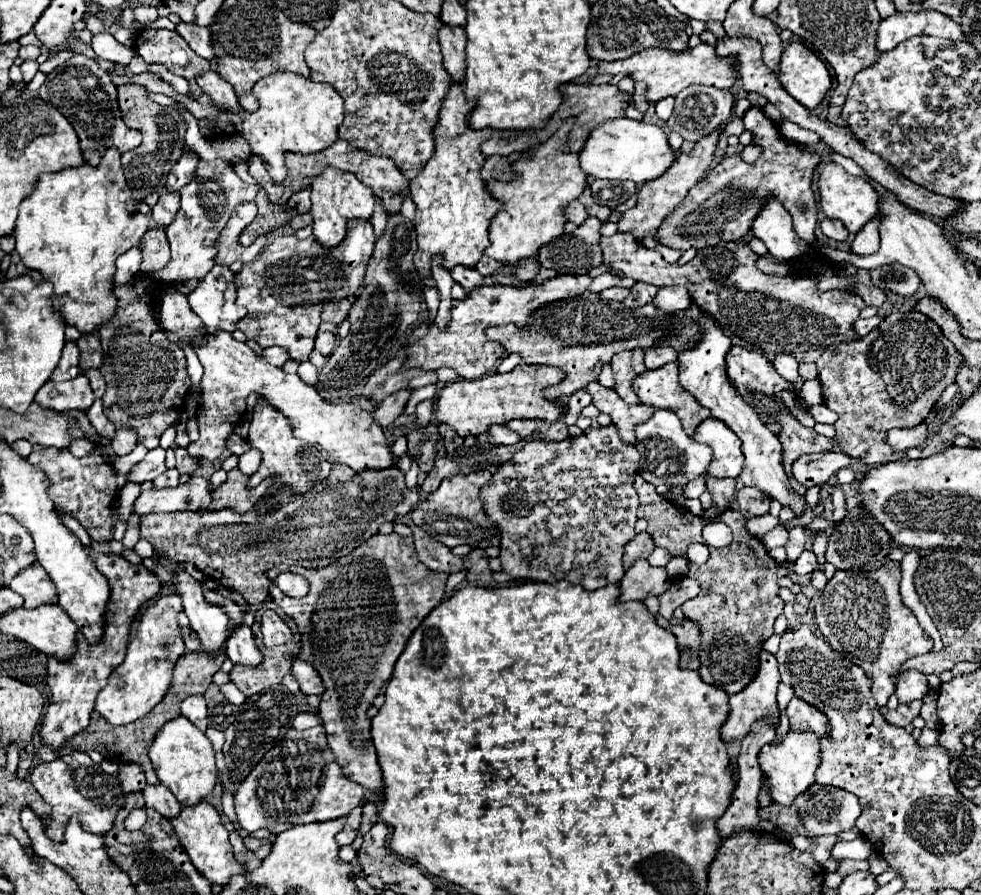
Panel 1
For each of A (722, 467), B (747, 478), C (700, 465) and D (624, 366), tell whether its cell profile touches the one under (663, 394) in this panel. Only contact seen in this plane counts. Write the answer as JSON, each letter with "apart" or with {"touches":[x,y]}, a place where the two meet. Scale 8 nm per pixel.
{"A":{"touches":[699,424]},"B":{"touches":[689,391]},"C":{"touches":[679,420]},"D":{"touches":[633,387]}}

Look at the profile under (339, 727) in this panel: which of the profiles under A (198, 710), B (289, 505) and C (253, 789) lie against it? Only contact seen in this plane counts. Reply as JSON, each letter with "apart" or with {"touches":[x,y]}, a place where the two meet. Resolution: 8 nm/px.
{"A":"apart","B":{"touches":[358,546]},"C":{"touches":[338,762]}}

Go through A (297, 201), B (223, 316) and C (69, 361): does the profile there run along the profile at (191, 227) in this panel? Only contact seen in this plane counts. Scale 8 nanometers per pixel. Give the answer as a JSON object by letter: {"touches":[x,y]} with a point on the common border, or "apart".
{"A":"apart","B":{"touches":[208,272]},"C":"apart"}

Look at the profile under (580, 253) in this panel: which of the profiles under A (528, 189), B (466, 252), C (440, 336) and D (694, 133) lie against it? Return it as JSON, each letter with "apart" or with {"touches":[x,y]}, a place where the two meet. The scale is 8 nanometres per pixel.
{"A":{"touches":[541,247]},"B":"apart","C":{"touches":[572,274]},"D":"apart"}

